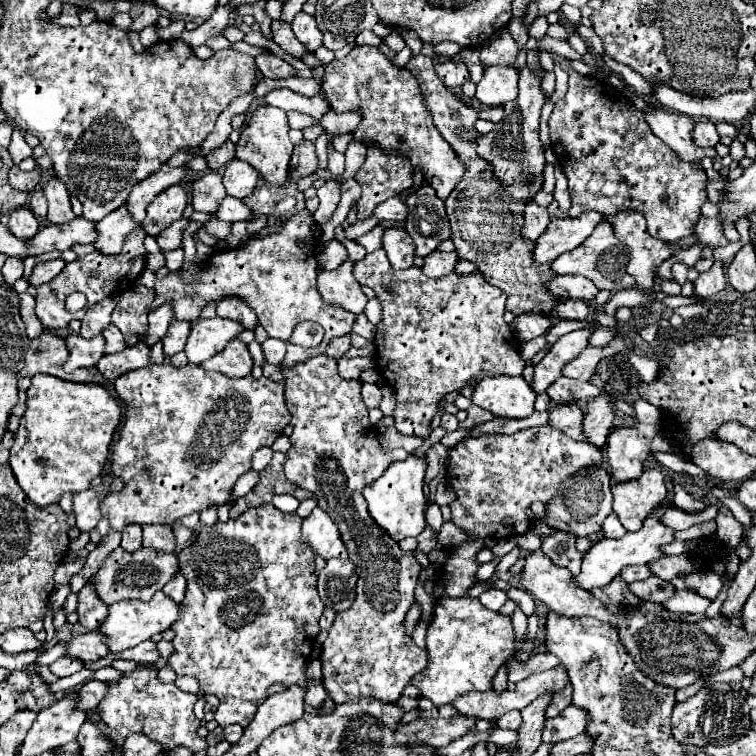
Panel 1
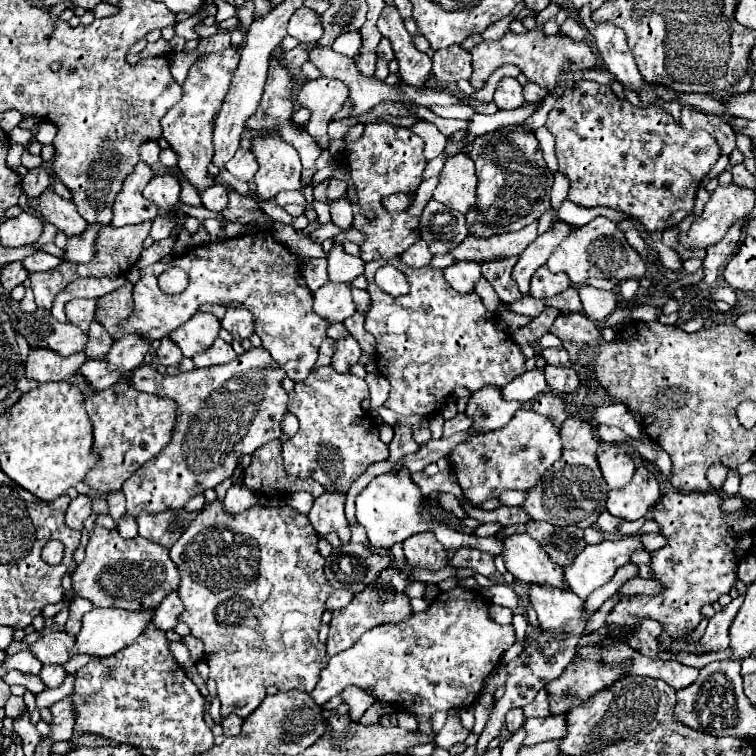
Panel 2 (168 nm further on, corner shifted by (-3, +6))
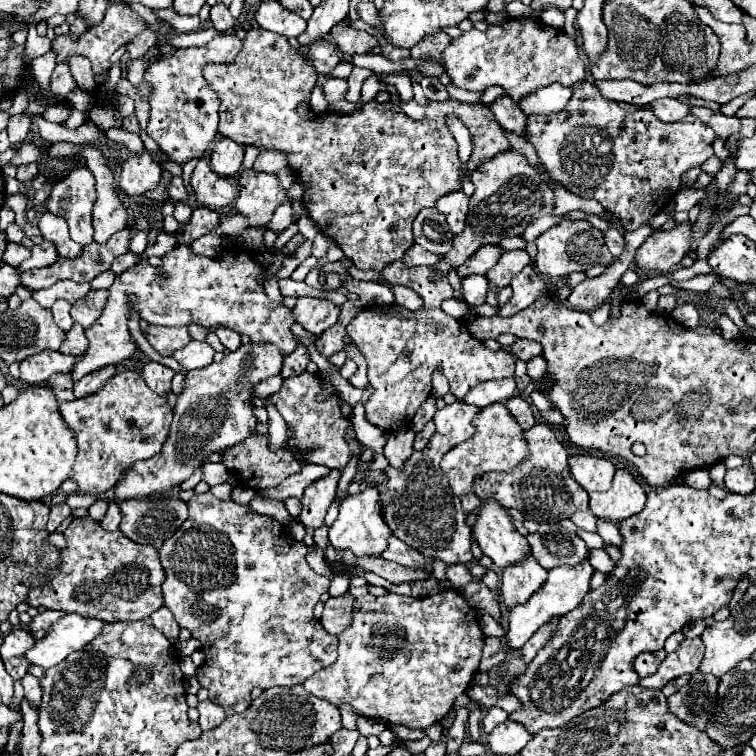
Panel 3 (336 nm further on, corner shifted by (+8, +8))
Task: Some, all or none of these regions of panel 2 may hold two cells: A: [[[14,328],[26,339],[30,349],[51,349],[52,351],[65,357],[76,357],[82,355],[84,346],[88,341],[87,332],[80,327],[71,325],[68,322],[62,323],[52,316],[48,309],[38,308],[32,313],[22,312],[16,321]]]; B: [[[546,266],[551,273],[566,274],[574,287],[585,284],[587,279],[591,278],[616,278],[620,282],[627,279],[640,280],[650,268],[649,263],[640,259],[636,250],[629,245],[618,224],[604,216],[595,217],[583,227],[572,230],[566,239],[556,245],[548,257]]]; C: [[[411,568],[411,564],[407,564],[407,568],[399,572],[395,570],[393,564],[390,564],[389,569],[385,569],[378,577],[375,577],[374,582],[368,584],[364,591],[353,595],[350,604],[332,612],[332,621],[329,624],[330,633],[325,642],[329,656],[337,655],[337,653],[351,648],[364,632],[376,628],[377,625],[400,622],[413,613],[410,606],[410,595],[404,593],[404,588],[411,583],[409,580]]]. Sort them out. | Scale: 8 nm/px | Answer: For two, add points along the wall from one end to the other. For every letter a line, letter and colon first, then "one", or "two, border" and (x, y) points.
A: one
B: one
C: one

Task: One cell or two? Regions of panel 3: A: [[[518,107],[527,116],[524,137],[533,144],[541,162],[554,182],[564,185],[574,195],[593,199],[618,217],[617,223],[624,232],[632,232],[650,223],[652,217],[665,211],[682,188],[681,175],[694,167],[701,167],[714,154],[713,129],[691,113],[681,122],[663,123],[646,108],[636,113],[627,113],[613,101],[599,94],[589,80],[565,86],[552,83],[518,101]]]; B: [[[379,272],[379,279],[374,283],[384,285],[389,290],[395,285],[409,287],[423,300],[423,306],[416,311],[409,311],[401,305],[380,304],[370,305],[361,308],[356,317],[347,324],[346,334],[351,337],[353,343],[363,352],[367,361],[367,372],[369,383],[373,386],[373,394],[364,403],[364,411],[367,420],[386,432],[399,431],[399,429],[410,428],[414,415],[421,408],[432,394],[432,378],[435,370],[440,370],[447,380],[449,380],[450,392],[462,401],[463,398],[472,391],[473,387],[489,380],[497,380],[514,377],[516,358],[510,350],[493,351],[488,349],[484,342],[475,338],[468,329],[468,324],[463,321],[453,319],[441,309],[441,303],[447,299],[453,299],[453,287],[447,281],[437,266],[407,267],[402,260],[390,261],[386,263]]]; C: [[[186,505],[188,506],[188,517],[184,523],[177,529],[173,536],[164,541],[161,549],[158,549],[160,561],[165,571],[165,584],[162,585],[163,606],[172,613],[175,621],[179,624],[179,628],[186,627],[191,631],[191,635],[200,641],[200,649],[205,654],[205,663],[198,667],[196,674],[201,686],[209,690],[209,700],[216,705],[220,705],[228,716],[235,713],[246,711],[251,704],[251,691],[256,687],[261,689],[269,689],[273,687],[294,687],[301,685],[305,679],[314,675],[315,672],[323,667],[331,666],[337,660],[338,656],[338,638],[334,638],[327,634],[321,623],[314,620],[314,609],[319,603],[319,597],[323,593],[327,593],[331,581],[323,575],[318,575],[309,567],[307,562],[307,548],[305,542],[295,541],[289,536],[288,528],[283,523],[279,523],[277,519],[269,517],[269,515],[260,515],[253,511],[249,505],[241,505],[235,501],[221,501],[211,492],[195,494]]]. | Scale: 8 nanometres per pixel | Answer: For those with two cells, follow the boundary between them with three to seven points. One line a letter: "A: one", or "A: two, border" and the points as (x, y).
A: two, border (572, 86), (571, 95), (563, 108), (554, 112), (534, 113), (527, 116)
B: one
C: one

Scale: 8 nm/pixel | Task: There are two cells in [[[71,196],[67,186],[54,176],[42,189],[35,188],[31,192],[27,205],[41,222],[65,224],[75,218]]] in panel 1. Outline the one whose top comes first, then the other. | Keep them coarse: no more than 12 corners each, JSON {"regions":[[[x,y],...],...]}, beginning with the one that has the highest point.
{"regions":[[[58,177],[42,190],[48,203],[45,223],[65,224],[75,215],[72,195]],[[42,189],[31,192],[27,205],[45,222],[48,203]]]}

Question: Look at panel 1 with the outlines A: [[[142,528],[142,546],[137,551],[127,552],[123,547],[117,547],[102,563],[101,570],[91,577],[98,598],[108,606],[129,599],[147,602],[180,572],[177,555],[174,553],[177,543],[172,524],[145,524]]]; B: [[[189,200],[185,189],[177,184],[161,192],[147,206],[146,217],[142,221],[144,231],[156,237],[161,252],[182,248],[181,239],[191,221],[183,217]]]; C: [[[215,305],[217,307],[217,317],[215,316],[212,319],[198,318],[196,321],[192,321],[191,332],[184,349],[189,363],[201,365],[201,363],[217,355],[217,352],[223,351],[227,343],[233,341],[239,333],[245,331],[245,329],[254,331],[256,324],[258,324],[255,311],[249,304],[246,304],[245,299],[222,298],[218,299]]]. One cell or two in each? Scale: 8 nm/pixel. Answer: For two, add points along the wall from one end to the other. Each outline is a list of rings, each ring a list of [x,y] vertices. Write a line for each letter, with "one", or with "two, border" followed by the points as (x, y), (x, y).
A: two, border (142, 546), (164, 552), (173, 552)
B: two, border (182, 217), (166, 227), (156, 238)
C: two, border (217, 316), (235, 319), (246, 328)

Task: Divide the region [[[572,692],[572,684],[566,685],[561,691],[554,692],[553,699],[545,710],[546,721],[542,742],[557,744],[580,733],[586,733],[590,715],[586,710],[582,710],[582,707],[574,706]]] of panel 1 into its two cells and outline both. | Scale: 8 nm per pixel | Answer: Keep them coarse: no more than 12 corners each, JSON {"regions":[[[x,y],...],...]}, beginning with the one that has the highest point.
{"regions":[[[572,684],[554,692],[545,717],[561,714],[572,703]],[[573,702],[546,718],[542,742],[557,744],[586,733],[590,715]]]}

